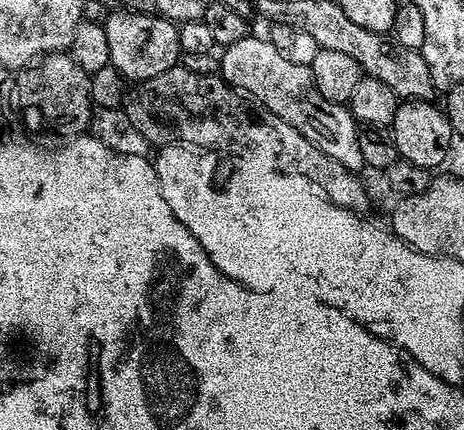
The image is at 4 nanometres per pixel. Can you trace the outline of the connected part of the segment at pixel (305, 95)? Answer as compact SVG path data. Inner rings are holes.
M248 37L222 48L221 78L267 107L269 113L281 117L281 121L289 121L289 125L293 125L305 141L317 145L317 149L321 149L330 162L340 163L346 171L359 173L364 170L359 131L350 110L325 101L313 81L310 66L283 57L267 37Z

